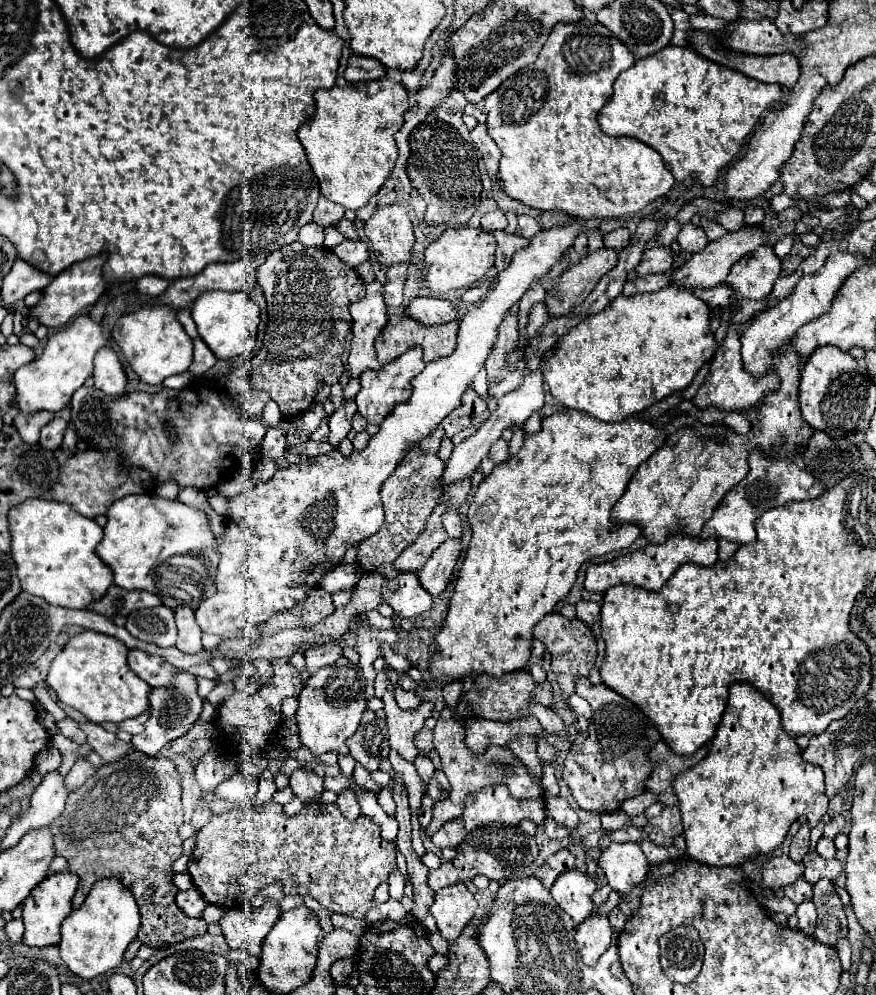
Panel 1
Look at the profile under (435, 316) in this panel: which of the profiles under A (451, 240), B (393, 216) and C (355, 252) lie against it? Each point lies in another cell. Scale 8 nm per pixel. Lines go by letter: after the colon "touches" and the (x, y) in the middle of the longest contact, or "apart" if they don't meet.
A: touches (436, 296)
B: apart
C: apart

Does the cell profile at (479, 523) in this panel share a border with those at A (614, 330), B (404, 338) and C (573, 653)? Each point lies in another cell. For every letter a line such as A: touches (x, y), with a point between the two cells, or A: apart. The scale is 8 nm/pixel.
A: touches (600, 419)
B: apart
C: touches (538, 622)

